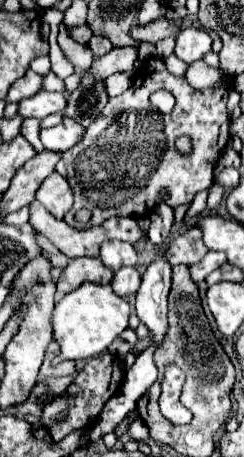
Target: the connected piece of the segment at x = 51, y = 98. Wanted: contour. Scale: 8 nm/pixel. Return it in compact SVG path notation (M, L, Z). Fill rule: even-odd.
M40 90L38 94L18 102L18 114L22 118L38 118L38 120L42 120L52 112L64 112L64 104L66 104L64 94Z

